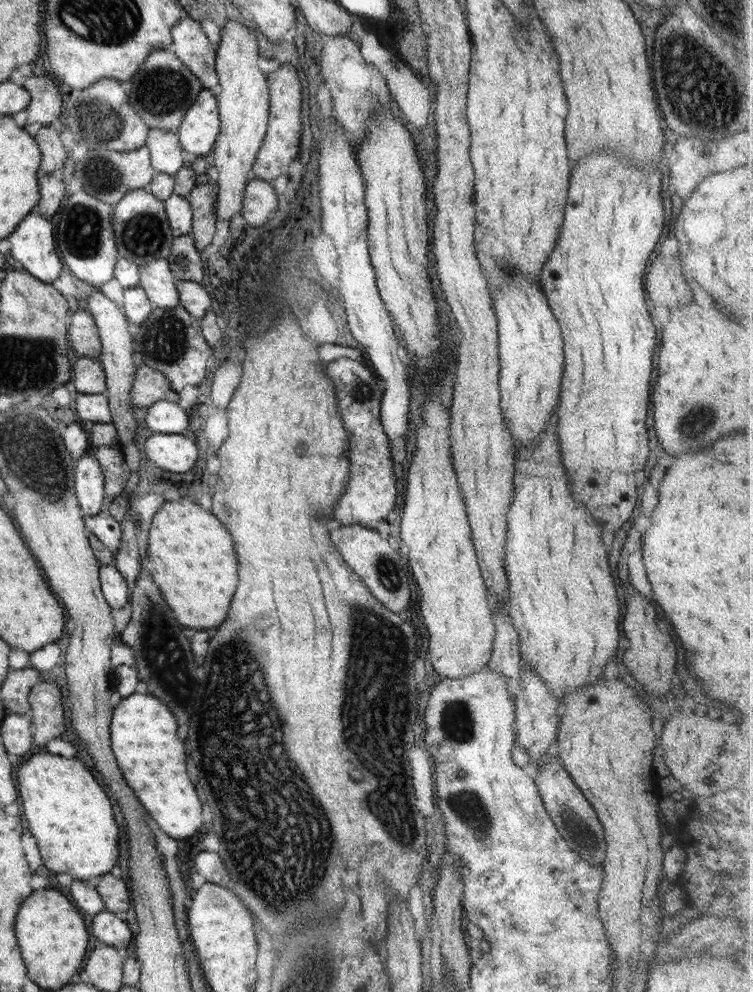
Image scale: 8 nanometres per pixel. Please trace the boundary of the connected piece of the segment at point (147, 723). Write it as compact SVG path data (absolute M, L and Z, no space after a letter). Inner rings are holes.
M119 666L111 673L114 690L118 690L123 698L115 706L114 718L111 720L112 752L128 786L136 792L148 814L158 822L158 828L176 840L190 838L202 828L204 818L202 800L186 772L188 756L178 736L178 722L158 698L148 694L134 694L140 682L136 670L135 667Z

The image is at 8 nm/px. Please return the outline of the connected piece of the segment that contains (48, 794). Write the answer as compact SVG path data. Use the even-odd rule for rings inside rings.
M48 752L28 756L18 772L18 792L30 834L38 840L44 866L56 874L66 873L78 881L111 874L118 862L120 828L114 820L112 800L94 780L82 761Z

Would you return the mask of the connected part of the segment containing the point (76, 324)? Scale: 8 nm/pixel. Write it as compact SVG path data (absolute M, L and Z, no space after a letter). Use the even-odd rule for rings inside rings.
M80 307L69 318L68 340L72 350L81 357L97 358L101 353L101 340L92 314Z

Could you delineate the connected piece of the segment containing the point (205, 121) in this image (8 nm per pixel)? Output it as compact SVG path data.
M202 89L190 110L186 111L178 128L180 146L196 154L210 156L218 134L220 134L220 119L218 103L211 90Z

